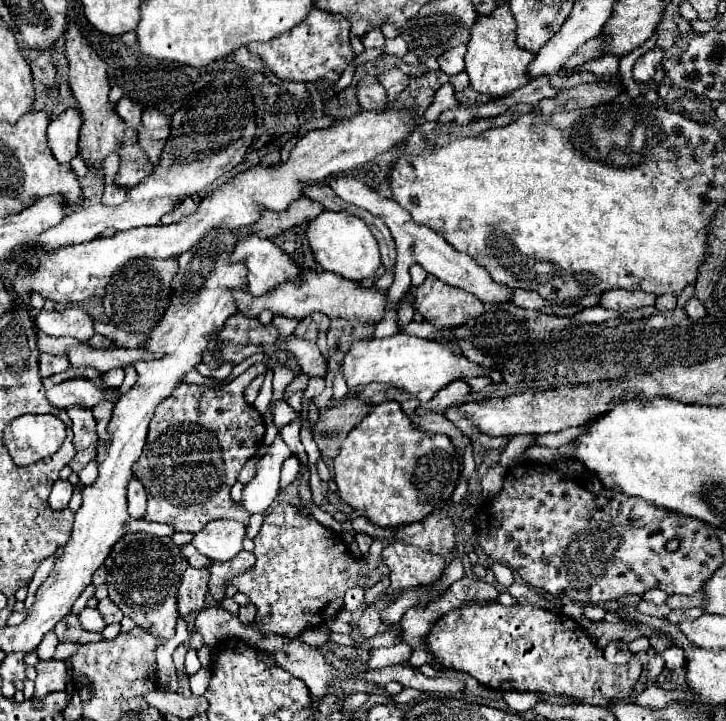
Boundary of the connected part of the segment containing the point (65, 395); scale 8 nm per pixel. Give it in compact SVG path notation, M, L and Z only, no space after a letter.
M69 379L69 381L63 381L63 383L59 383L47 391L47 401L59 409L67 409L73 405L95 407L103 399L117 401L119 397L103 391L101 387L93 385L87 379Z

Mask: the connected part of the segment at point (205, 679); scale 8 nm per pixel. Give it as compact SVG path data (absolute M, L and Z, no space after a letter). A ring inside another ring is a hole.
M201 669L197 673L189 676L189 684L192 693L196 696L204 695L211 680L211 671Z

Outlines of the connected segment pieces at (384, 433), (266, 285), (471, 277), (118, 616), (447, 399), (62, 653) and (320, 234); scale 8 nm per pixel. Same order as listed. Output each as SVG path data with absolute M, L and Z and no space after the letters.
M385 401L373 407L363 417L363 421L355 429L351 429L351 433L343 441L343 447L339 449L339 455L333 459L333 475L341 501L345 501L357 511L363 511L365 517L379 527L399 527L407 523L417 523L423 517L441 511L451 501L459 473L461 461L449 437L415 429L397 401Z
M247 235L243 237L235 249L229 253L227 257L229 263L245 263L247 267L247 291L251 291L251 295L263 295L263 291L271 291L271 287L275 287L275 283L283 283L287 279L297 279L301 269L289 261L289 257L269 239L261 239L257 235Z
M335 177L329 181L329 187L347 203L353 203L361 209L367 209L369 213L377 215L391 231L393 239L395 239L395 245L397 245L397 265L395 265L395 281L393 285L387 289L387 303L385 303L385 315L383 315L383 321L377 323L377 329L373 333L373 337L389 337L389 335L395 335L399 333L397 331L397 313L395 313L395 307L399 303L399 293L405 293L407 291L407 269L417 263L421 265L427 273L435 275L437 279L441 279L443 283L447 285L453 285L453 287L459 287L463 291L469 291L473 293L475 297L479 297L481 301L485 303L501 303L501 301L509 301L511 299L511 289L505 287L505 285L499 285L499 283L493 283L493 279L487 275L487 271L483 271L483 267L479 267L475 263L475 259L471 259L469 255L465 253L459 253L455 251L439 233L431 231L429 227L423 227L423 225L417 225L413 223L411 217L407 217L407 213L401 211L401 207L385 197L385 195L379 195L375 193L373 189L365 187L359 179L351 179L351 177Z
M109 599L99 601L97 611L103 615L103 619L105 619L105 623L107 623L107 625L109 625L109 623L119 623L119 621L123 619L123 613L119 611L119 607L117 607L115 603L111 603Z
M461 379L449 383L447 387L443 387L441 391L437 391L437 395L425 403L425 407L421 407L421 411L437 411L437 413L443 413L449 405L455 405L457 401L461 401L465 395L469 393L469 385Z
M64 642L64 643L59 643L56 647L55 654L53 656L54 660L66 660L75 651L77 650L78 644L70 643L70 642Z
M323 211L319 217L315 217L309 223L307 229L307 239L309 245L315 253L317 263L325 269L331 271L343 279L349 281L363 281L369 277L377 275L377 269L383 265L381 255L379 255L379 245L371 229L365 225L363 219L349 215L345 211Z

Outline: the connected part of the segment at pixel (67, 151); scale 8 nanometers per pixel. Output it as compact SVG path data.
M67 109L49 123L49 147L59 163L69 163L73 157L79 155L79 129L81 115L75 109Z

